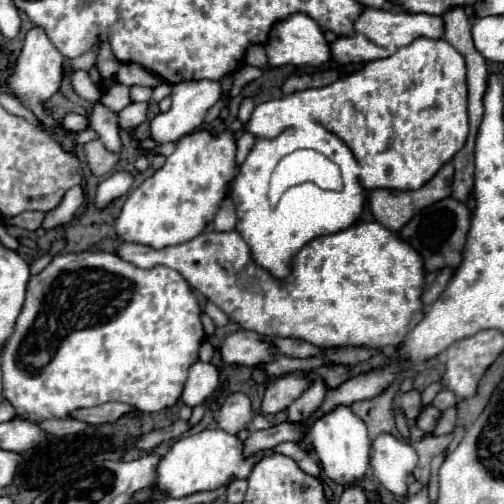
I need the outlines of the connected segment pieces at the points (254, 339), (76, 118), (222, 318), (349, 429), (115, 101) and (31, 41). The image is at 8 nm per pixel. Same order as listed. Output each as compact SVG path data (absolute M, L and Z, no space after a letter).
M238 330L228 334L216 350L220 352L222 366L256 366L258 362L264 362L274 354L274 350L256 332L250 330Z
M70 112L70 114L66 114L66 116L62 118L62 126L64 126L66 130L68 130L68 126L88 126L88 118Z
M210 300L206 302L206 308L204 308L204 310L206 310L206 314L214 320L214 324L216 324L216 326L224 326L224 324L228 322L228 316L226 316L218 306L214 306Z
M336 406L336 410L316 418L316 422L310 426L310 442L322 462L324 474L330 476L338 484L356 484L370 466L370 438L366 424L348 408L348 406Z
M114 84L112 90L104 90L104 92L102 92L100 102L106 104L108 108L112 108L114 112L120 112L122 108L126 108L126 106L130 104L128 86L124 86L124 84Z
M34 26L24 40L24 48L16 60L16 64L10 68L10 76L8 76L8 84L10 84L10 92L26 106L30 108L46 126L56 128L59 123L50 118L50 114L46 114L44 110L44 100L48 100L52 94L58 92L60 82L62 82L62 54L56 50L56 46L50 42L50 38L46 36L44 28Z

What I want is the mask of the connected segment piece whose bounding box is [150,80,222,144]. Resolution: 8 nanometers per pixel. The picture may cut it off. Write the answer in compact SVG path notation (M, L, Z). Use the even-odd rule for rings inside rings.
M190 80L190 82L178 82L172 86L172 108L164 114L158 114L150 122L150 132L152 140L164 144L164 142L174 142L180 140L186 134L192 134L202 122L206 112L222 98L222 86L220 82L212 80Z

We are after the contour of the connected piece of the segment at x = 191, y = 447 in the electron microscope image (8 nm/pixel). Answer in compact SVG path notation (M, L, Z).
M216 428L216 430L202 430L198 434L190 434L184 438L178 438L162 456L156 466L156 488L170 498L182 498L190 496L194 492L214 490L228 482L230 476L236 478L248 478L252 472L254 462L258 462L264 454L254 454L250 458L242 456L242 442Z

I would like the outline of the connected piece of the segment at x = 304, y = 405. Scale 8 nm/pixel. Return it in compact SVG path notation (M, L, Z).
M314 378L312 386L298 398L292 402L292 406L288 408L288 422L306 422L318 408L320 402L326 396L326 386L320 378Z

